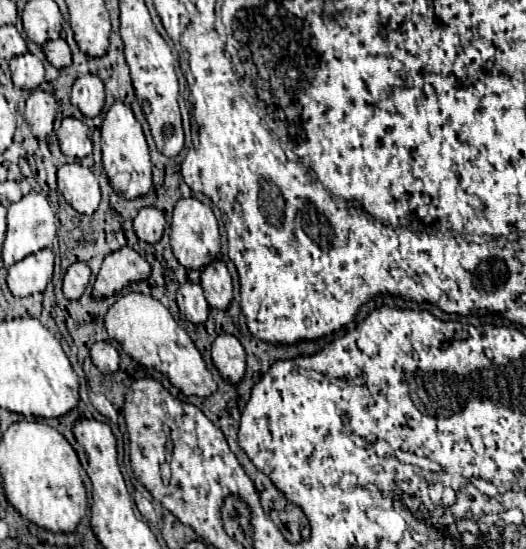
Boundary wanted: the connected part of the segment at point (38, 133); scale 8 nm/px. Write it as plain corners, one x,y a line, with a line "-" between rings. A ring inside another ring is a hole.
32,91
32,95
26,101
26,113
24,119
30,125
30,131
36,139
44,141
50,133
52,133
52,123
58,111
58,103
54,99
54,95
46,93
46,91

